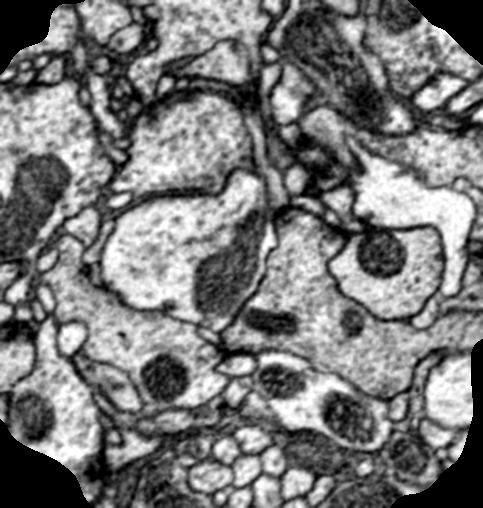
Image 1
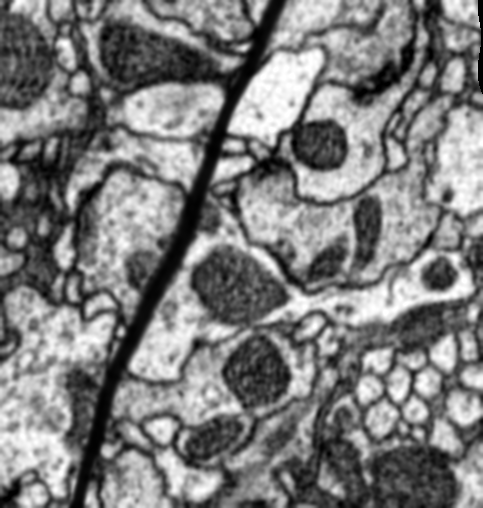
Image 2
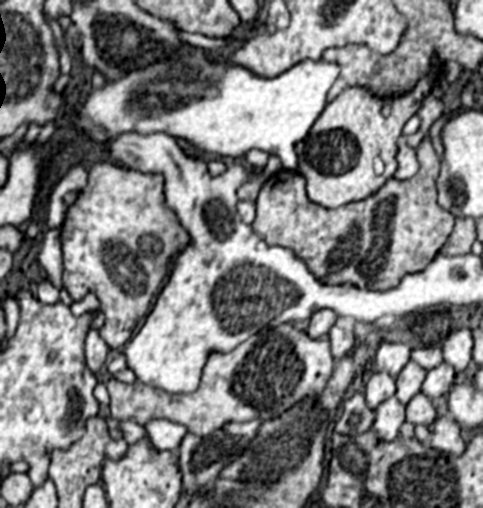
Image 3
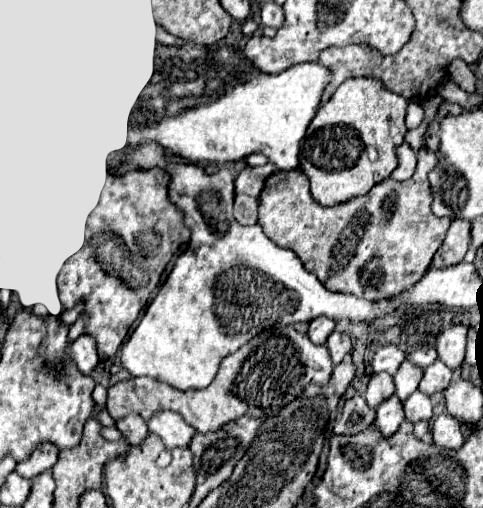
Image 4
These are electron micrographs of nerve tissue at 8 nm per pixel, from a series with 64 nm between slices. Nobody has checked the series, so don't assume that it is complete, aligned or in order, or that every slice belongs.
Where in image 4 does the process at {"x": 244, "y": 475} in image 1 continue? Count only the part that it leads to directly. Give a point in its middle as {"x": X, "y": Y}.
{"x": 406, "y": 381}

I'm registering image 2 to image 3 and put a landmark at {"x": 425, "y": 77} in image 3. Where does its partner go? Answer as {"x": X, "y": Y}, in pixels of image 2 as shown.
{"x": 412, "y": 66}

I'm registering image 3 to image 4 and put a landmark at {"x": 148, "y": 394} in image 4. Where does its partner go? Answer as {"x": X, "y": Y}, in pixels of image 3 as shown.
{"x": 142, "y": 395}

